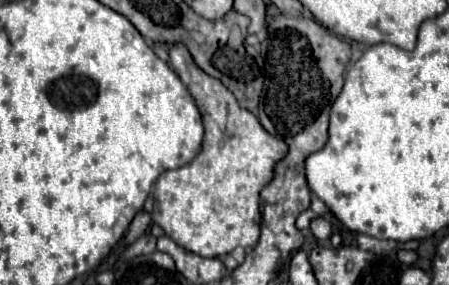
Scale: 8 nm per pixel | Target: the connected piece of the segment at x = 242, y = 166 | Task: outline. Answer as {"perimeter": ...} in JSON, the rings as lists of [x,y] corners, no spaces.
{"perimeter":[[[171,45],[169,57],[195,99],[205,135],[201,151],[191,163],[165,171],[157,179],[151,217],[177,245],[201,257],[223,257],[233,253],[235,247],[255,247],[261,223],[259,193],[271,183],[275,165],[287,155],[287,143],[269,135],[251,111],[239,107],[235,95],[221,81],[203,73],[185,45]]]}

